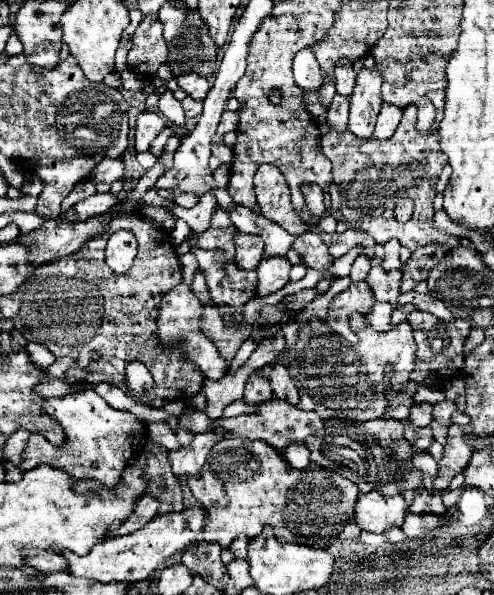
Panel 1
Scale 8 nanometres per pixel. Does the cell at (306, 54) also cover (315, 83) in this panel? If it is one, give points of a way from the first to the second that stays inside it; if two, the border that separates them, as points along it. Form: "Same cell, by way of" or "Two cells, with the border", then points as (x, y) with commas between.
Same cell, by way of (315, 69)

